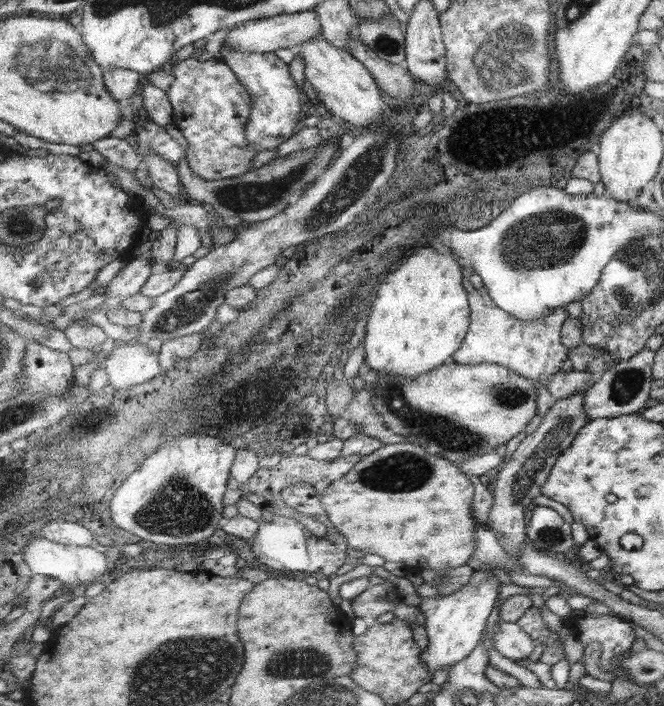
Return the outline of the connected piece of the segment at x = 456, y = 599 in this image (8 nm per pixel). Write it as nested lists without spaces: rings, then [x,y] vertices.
[[[492,575],[485,581],[469,583],[456,593],[440,598],[421,598],[420,610],[425,615],[425,626],[429,635],[429,646],[421,654],[423,663],[434,673],[437,668],[451,666],[461,662],[475,651],[481,644],[483,630],[487,628],[487,622],[493,614],[497,600],[499,600],[499,587],[501,582],[496,575]]]

